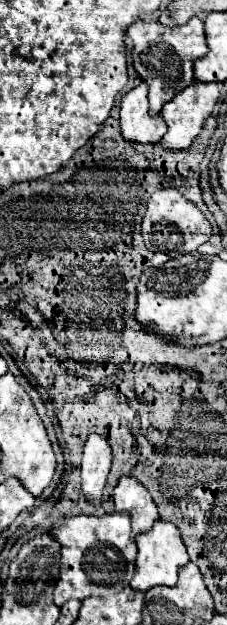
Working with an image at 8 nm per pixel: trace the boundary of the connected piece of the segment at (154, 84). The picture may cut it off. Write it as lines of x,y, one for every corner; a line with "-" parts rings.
193,16
185,26
167,28
161,22
145,22
137,20
129,26
127,34
133,38
133,66
143,80
149,84
149,106
151,114
159,112
163,102
177,94
183,86
193,82
193,64
195,60
203,58
209,50
205,24
199,16

